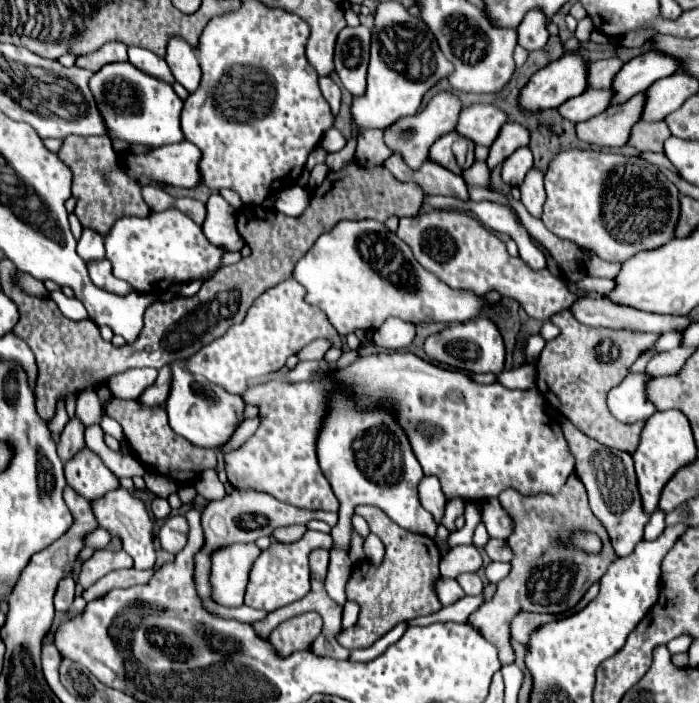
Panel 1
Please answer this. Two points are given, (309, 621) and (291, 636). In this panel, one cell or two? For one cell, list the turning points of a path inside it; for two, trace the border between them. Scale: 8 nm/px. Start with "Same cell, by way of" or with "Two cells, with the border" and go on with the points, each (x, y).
Same cell, by way of (294, 636)

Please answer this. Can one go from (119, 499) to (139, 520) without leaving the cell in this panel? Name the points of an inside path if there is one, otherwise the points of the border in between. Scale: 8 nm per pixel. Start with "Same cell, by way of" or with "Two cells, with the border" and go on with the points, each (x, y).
Same cell, by way of (127, 512)

